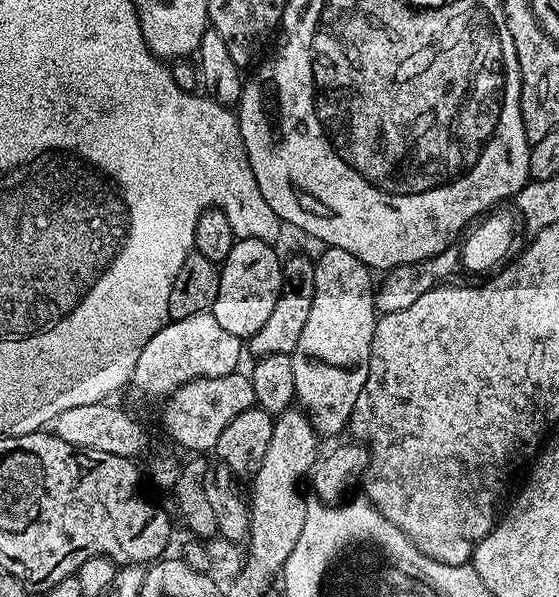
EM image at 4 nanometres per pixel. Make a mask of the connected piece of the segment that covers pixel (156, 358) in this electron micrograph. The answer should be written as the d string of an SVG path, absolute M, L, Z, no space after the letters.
M209 311L176 321L168 320L167 324L161 327L161 331L157 331L157 335L153 335L153 339L149 339L145 347L141 347L141 356L137 358L137 367L133 371L130 384L135 385L136 391L147 397L166 399L173 391L193 379L220 377L236 372L240 368L239 360L242 359L243 353L245 357L245 345L241 338L229 335L229 331L225 331L225 327L221 327L221 323L217 323L217 319Z

